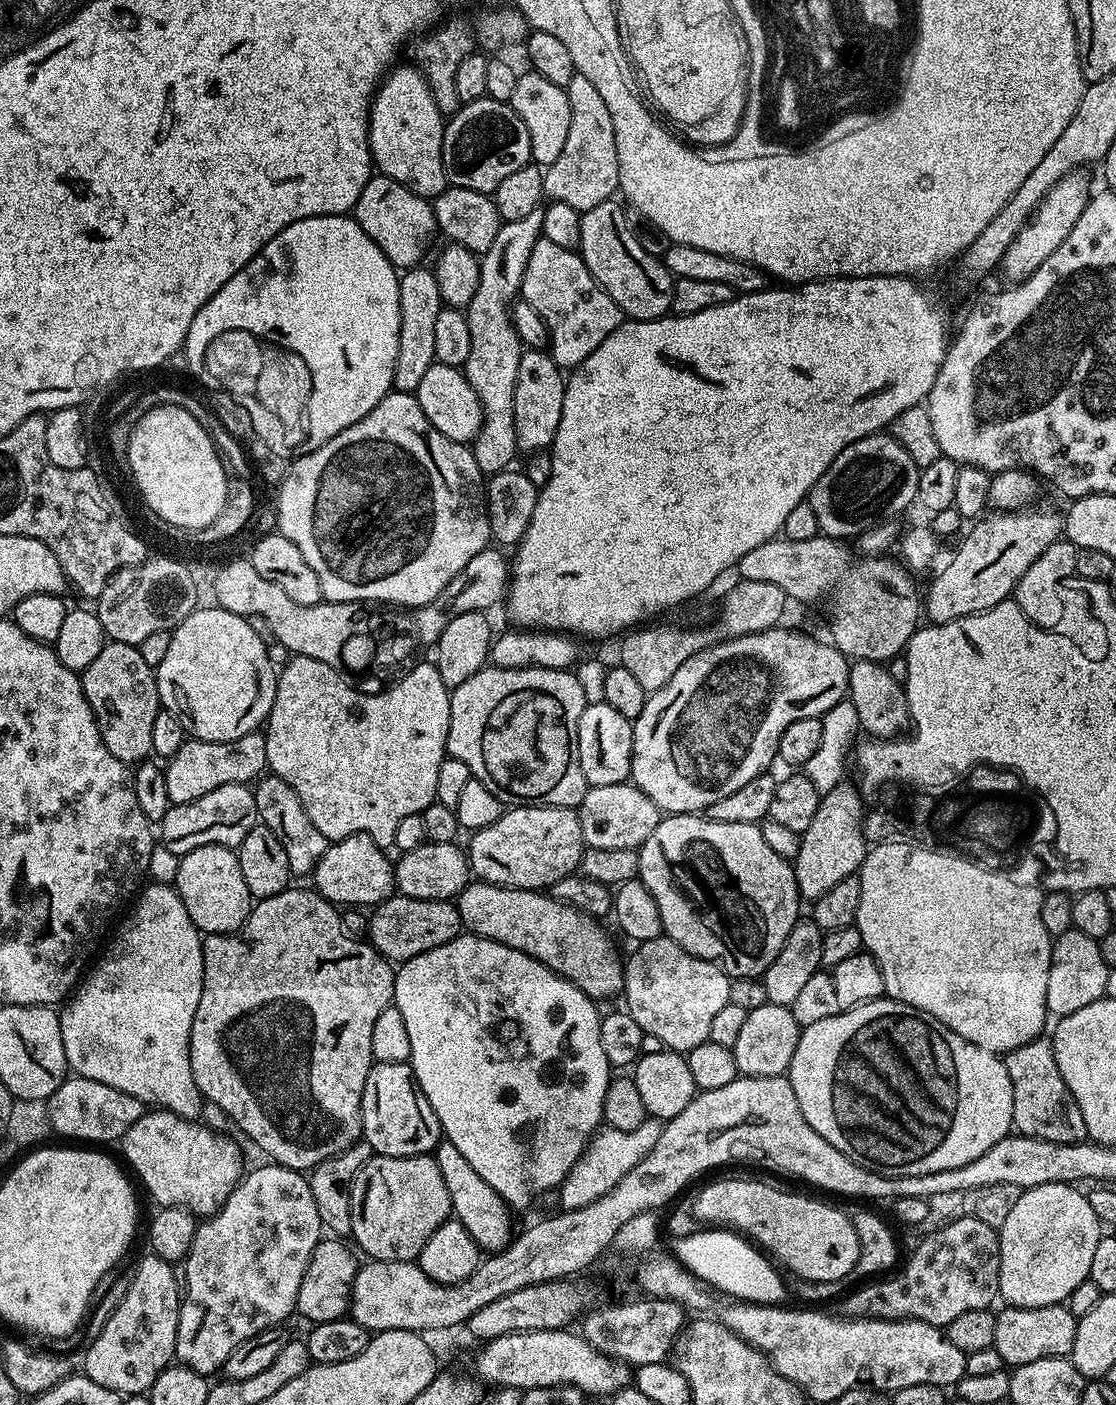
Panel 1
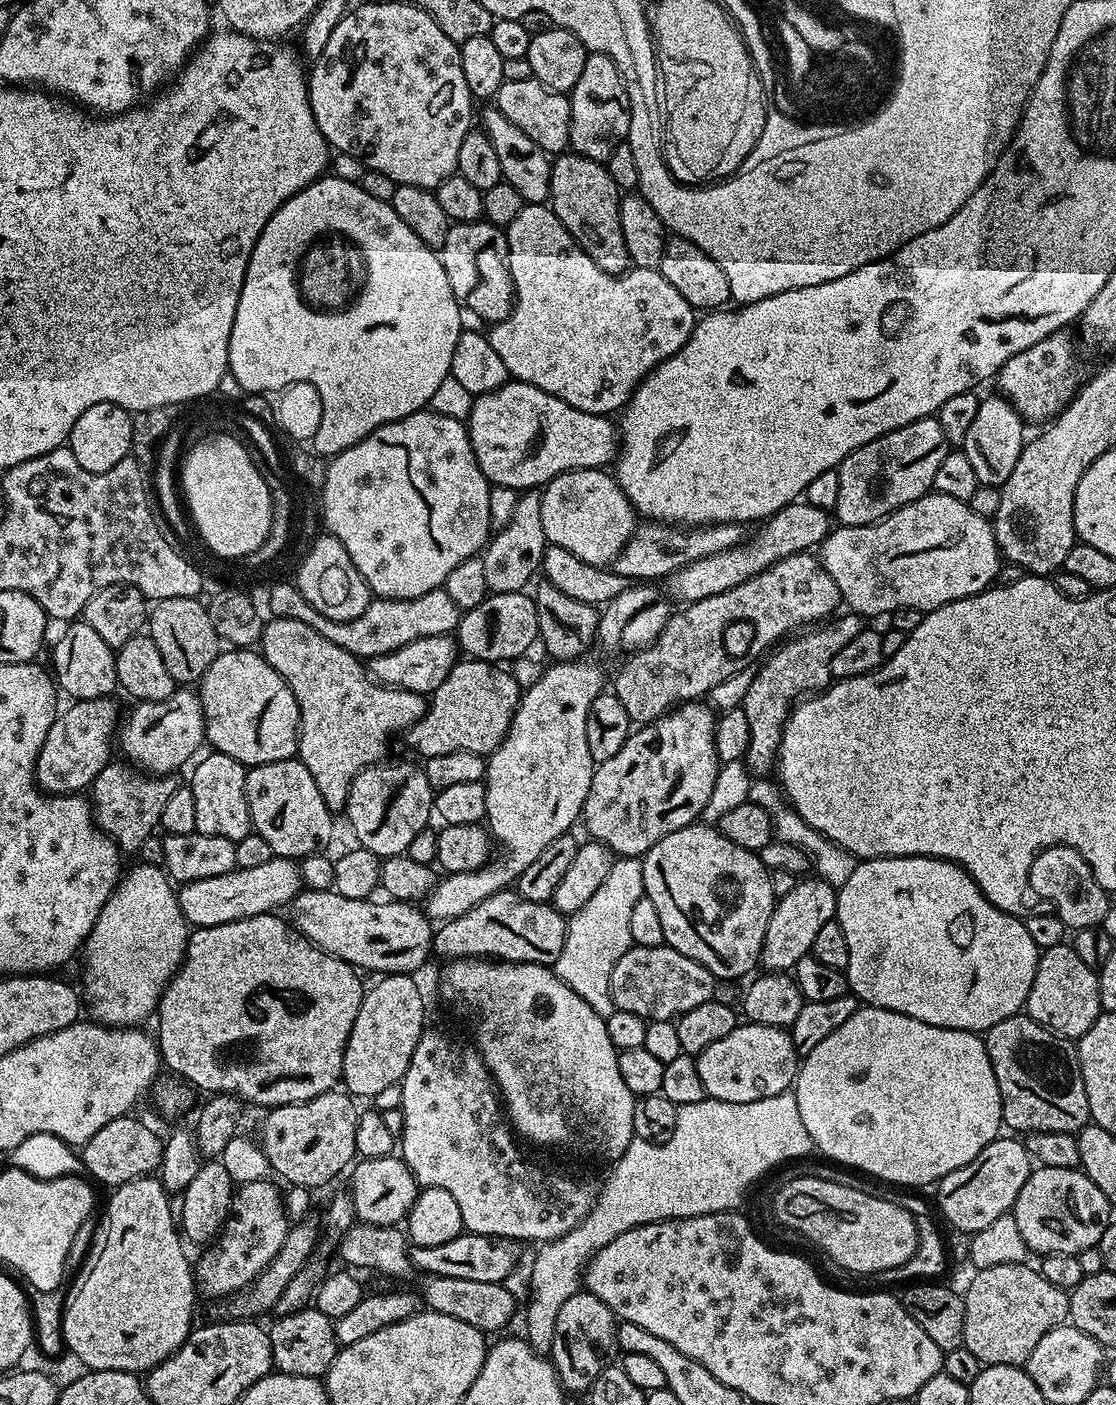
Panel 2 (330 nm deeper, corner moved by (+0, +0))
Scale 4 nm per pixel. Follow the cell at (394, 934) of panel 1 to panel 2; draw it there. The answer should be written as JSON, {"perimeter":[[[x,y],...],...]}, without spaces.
{"perimeter":[[[302,890],[291,902],[290,920],[296,931],[303,934],[311,944],[318,945],[324,952],[346,961],[357,970],[363,970],[365,973],[376,972],[375,974],[416,974],[416,971],[427,962],[428,956],[433,955],[433,921],[429,920],[415,903],[391,898],[384,898],[381,904],[375,904],[374,901],[372,898],[367,900],[342,898],[342,894],[338,894],[335,890]]]}

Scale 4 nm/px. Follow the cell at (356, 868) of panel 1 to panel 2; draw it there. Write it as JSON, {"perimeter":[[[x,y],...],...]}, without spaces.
{"perimeter":[[[274,858],[263,866],[250,866],[249,868],[233,868],[226,874],[218,874],[214,878],[189,880],[179,889],[180,909],[189,925],[196,928],[209,928],[226,922],[234,922],[251,916],[261,916],[263,912],[275,913],[280,907],[291,905],[298,893],[302,891],[301,873],[297,861],[292,858]]]}

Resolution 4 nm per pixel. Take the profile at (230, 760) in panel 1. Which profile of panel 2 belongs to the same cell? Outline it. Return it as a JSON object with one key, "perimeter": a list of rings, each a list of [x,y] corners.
{"perimeter":[[[110,762],[94,778],[90,786],[90,803],[94,809],[96,823],[117,844],[121,853],[139,853],[142,842],[160,828],[160,815],[170,794],[178,787],[177,777],[172,774],[149,774],[137,770],[131,763]]]}

